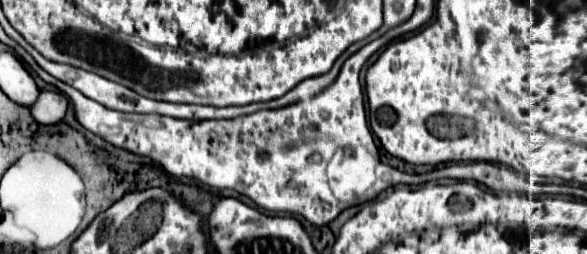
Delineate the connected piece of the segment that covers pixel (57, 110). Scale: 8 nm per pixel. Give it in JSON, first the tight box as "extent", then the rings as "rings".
{"extent":[30,91,68,125],"rings":[[[40,91],[38,99],[30,105],[32,117],[42,125],[60,123],[68,109],[68,99],[58,91]]]}

